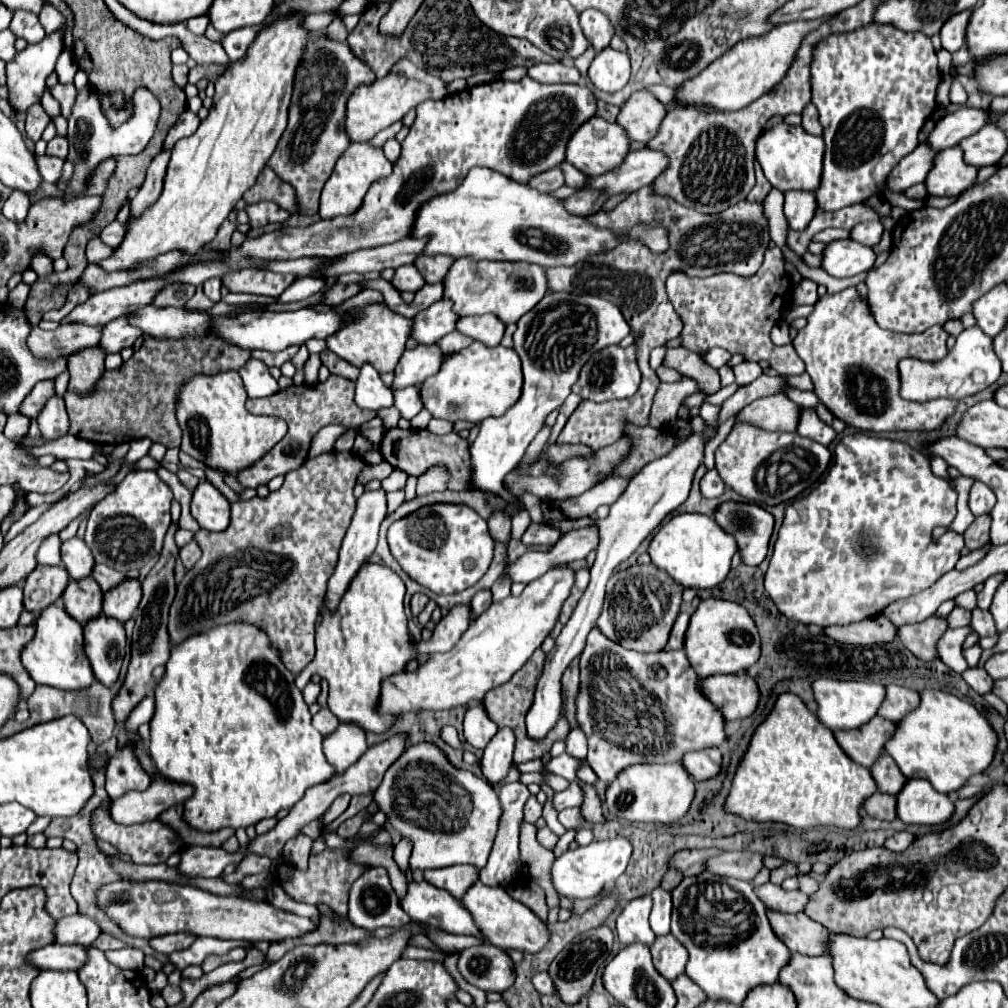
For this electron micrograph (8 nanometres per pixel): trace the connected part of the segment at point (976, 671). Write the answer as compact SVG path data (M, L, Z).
M979 666L979 668L969 668L963 672L963 680L977 692L977 694L989 694L993 690L993 680L991 676Z

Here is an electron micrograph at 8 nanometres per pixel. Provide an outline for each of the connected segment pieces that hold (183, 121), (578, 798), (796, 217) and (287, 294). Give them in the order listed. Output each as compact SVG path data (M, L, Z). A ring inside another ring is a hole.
M185 110L185 112L179 116L177 124L169 130L167 140L165 140L165 148L173 148L177 140L195 134L195 130L199 128L199 122L201 122L201 120L199 120L197 114L193 114L191 110Z
M577 780L571 782L571 786L567 790L555 792L555 796L553 796L553 808L557 812L561 812L565 808L571 808L571 806L581 806L581 804L583 804L583 792L581 792Z
M785 192L785 218L791 230L803 230L817 210L813 192Z
M299 278L279 296L279 302L297 302L309 298L315 292L319 292L323 286L325 286L323 278Z

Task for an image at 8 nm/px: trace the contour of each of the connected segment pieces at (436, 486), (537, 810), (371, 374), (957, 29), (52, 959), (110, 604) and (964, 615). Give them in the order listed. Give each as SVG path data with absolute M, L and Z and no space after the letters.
M435 466L431 470L427 470L419 480L417 480L417 496L425 496L431 492L439 492L445 490L449 480L447 470L441 470L441 466Z
M531 796L531 798L527 800L523 814L525 814L525 820L531 822L531 824L535 824L535 822L541 818L541 814L543 814L543 806L537 802L535 796Z
M371 364L361 368L361 374L357 378L355 402L361 408L373 410L373 412L393 406L393 390L383 384L379 372Z
M961 12L961 14L955 14L953 18L949 18L943 28L941 28L941 44L947 52L957 52L963 44L965 44L965 28L967 28L967 22L969 22L969 16L971 12Z
M45 946L29 954L29 962L39 970L73 970L87 962L87 946Z
M125 580L115 590L107 590L103 594L103 614L115 618L119 622L127 622L137 610L141 600L141 584L139 580Z
M953 608L953 612L947 616L949 620L949 628L961 628L961 626L969 626L971 624L971 612L965 608Z

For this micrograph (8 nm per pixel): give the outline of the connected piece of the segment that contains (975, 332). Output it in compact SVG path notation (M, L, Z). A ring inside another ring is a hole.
M977 326L963 330L957 344L939 362L921 362L915 358L905 358L899 362L901 372L901 396L915 402L927 402L933 398L955 398L963 400L973 396L987 386L991 386L1001 376L999 358L993 354L991 338L983 334Z

